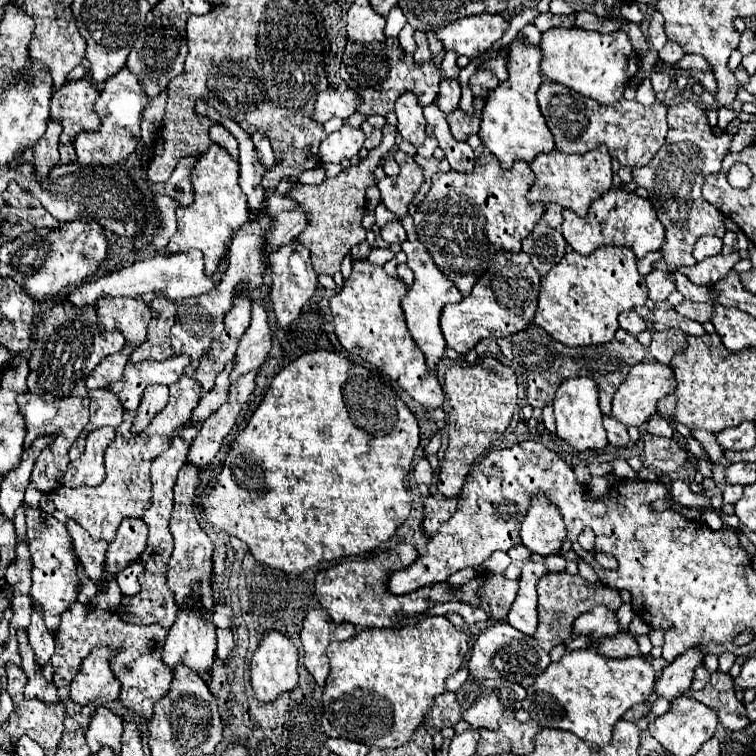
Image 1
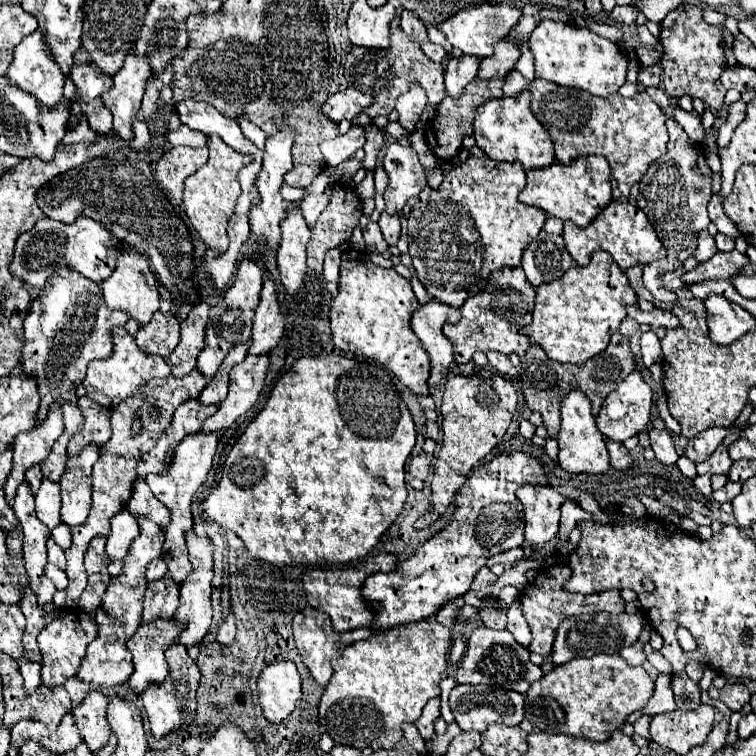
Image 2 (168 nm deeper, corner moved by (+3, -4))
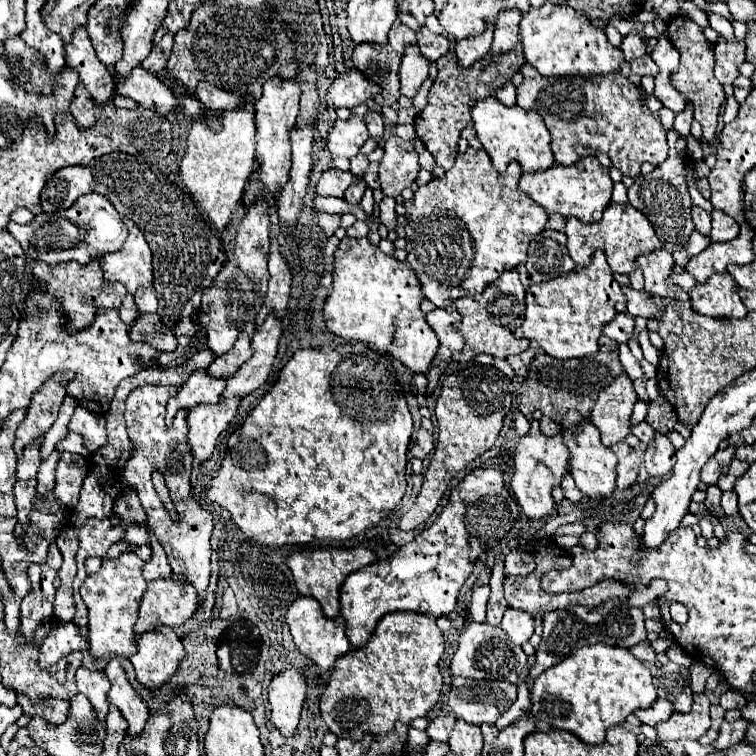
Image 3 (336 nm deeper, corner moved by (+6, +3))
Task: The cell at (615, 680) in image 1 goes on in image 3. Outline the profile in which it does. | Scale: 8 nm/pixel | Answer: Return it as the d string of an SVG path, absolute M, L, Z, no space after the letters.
M595 644L567 656L561 664L535 678L529 692L531 714L559 730L569 730L587 744L601 744L611 726L625 722L637 708L649 708L657 698L649 668L627 648Z

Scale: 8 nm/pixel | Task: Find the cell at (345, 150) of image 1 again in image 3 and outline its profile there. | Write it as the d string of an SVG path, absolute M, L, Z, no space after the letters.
M351 116L345 122L337 122L335 128L329 132L327 136L327 150L339 158L353 158L359 154L359 148L363 146L363 142L369 138L367 134L367 126L361 118Z

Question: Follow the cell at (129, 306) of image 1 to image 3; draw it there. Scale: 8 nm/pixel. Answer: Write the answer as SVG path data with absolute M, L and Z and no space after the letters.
M131 220L123 222L129 228L129 236L117 252L103 256L103 272L107 282L121 282L129 294L135 294L139 288L153 286L151 250L143 232Z

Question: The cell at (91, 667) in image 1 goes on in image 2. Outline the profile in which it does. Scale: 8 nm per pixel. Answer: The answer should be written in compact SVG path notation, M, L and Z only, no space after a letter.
M138 519L138 527L140 527L140 535L128 547L128 555L124 557L124 571L118 577L110 579L100 609L96 611L98 637L88 645L88 653L82 659L82 667L78 671L78 677L90 683L92 687L118 687L124 681L128 681L128 677L134 671L132 655L126 649L126 641L140 627L142 597L148 585L146 565L162 555L162 543L164 543L164 533L150 519Z

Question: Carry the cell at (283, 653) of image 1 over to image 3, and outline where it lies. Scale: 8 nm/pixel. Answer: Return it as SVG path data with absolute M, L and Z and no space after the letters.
M289 668L271 678L269 704L271 718L283 736L293 736L305 700L305 678L299 670Z

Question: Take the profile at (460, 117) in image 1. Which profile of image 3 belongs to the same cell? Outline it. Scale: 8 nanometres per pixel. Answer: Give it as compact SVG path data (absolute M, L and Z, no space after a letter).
M517 44L505 56L489 56L487 54L469 68L457 68L457 60L455 60L453 52L447 52L437 60L439 76L431 86L425 110L421 110L419 116L415 116L415 132L423 140L423 144L429 148L429 152L435 156L439 166L443 166L445 170L449 170L453 166L455 156L457 156L459 134L463 128L471 126L469 112L471 112L473 102L487 98L487 96L495 96L495 92L501 88L501 84L511 82L511 78L523 64L525 64L525 56L523 56L521 44Z

